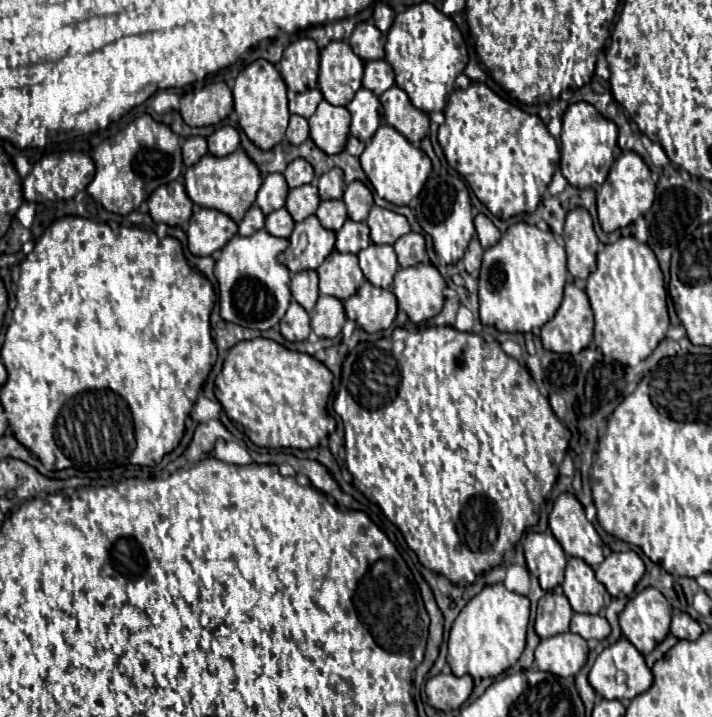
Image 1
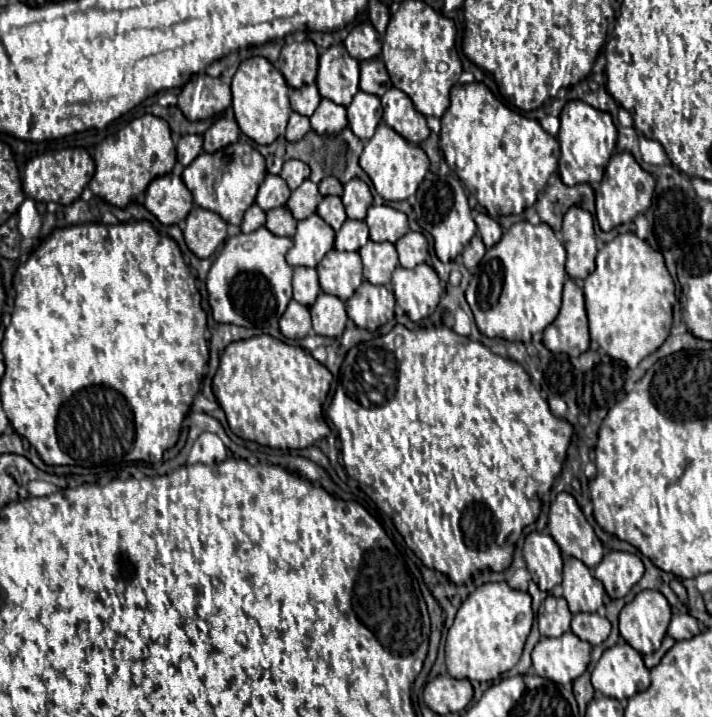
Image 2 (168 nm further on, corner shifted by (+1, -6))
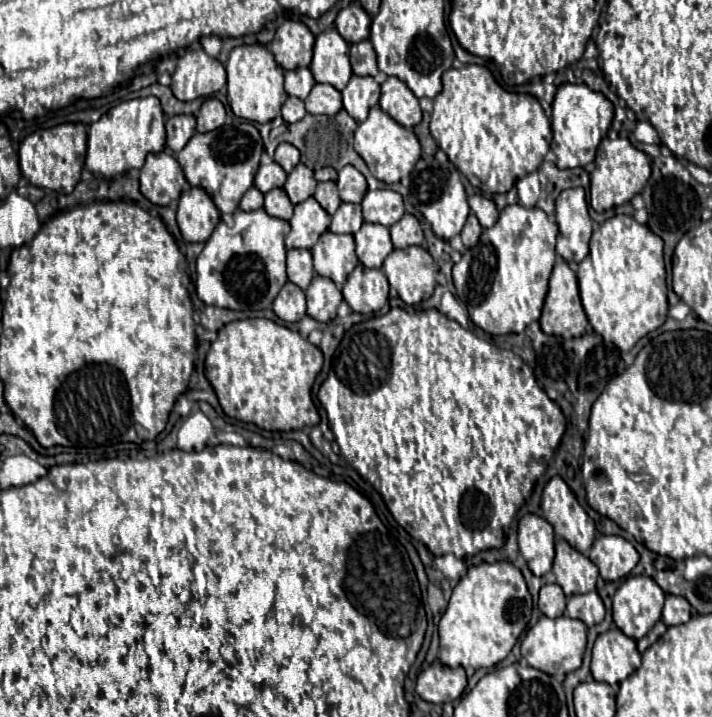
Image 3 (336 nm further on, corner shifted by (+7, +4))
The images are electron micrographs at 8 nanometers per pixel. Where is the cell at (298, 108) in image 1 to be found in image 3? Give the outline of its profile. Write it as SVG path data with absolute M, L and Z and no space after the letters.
M294 69L294 71L286 71L286 93L294 95L298 99L306 99L310 89L314 87L314 77L310 73L310 69Z

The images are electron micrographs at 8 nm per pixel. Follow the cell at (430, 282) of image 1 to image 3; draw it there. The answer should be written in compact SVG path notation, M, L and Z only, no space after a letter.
M422 247L394 249L386 257L382 271L388 277L390 287L398 291L406 305L422 303L434 293L438 267Z

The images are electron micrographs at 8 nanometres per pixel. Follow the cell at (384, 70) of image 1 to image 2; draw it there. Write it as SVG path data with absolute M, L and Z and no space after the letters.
M380 57L360 61L360 89L372 95L384 95L392 87L390 75Z

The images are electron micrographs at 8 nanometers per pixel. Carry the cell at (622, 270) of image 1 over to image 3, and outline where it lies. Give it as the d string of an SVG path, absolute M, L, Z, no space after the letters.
M616 215L604 221L604 225L600 225L598 231L594 231L590 239L590 253L578 265L576 275L586 317L592 329L606 343L614 343L620 351L630 351L638 343L638 339L658 329L666 321L668 299L666 299L666 269L662 261L662 245L664 245L662 239L654 235L646 225L634 221L634 217Z

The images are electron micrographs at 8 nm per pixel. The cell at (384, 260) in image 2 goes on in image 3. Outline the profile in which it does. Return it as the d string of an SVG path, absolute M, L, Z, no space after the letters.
M364 223L362 229L354 235L356 239L356 255L364 267L380 269L384 259L392 253L390 233L382 225Z

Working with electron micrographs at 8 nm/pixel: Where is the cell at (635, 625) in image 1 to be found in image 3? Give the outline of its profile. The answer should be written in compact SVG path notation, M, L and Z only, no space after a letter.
M628 577L612 599L616 627L630 639L642 639L660 621L664 597L652 577Z

